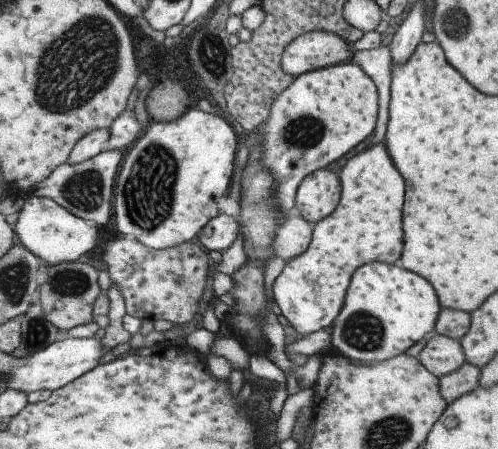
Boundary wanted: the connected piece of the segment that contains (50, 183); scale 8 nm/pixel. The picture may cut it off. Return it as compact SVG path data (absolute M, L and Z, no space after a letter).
M107 150L100 151L84 162L76 164L64 162L48 173L47 177L38 181L32 191L22 198L31 196L49 198L71 215L83 218L88 223L94 225L107 223L112 217L112 189L122 156L121 151Z

